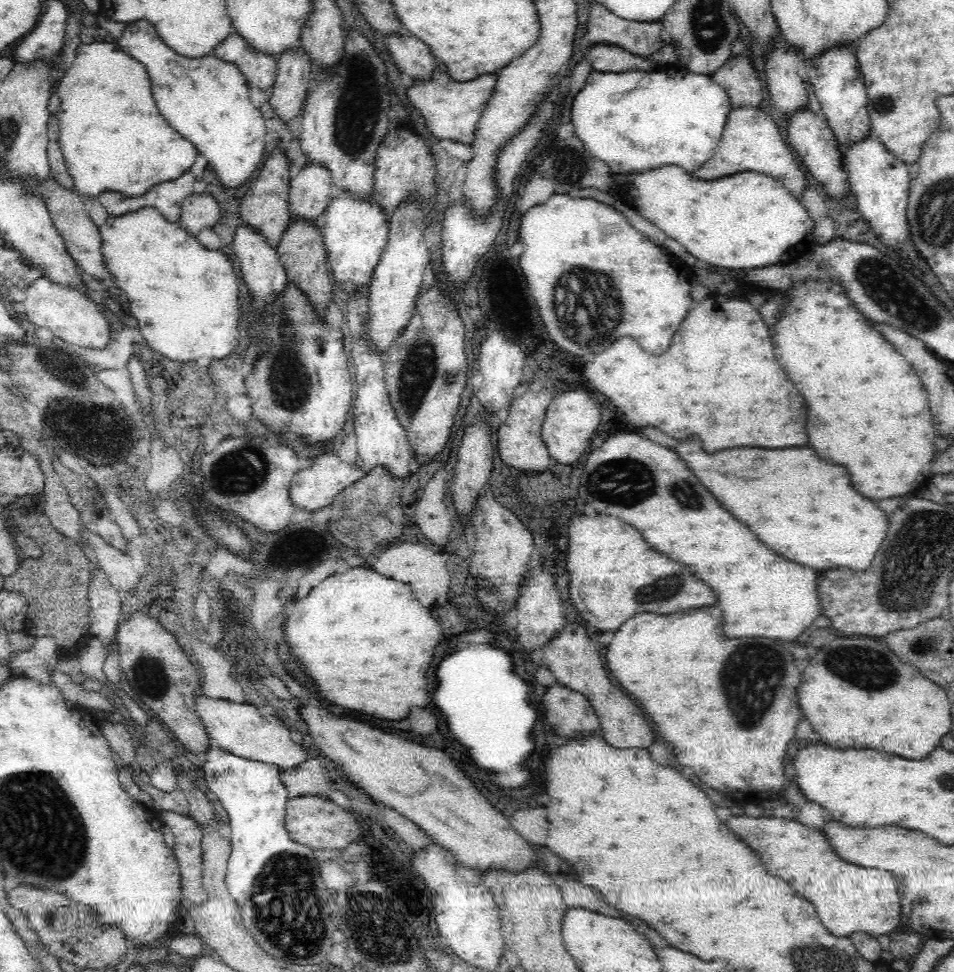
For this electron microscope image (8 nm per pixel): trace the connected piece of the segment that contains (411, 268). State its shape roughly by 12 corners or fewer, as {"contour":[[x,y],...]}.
{"contour":[[410,128],[386,130],[372,201],[389,218],[369,282],[367,336],[399,338],[431,260],[435,161]]}

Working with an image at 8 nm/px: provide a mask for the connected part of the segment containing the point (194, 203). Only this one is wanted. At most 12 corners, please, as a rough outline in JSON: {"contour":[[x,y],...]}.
{"contour":[[210,192],[182,202],[180,224],[197,237],[213,229],[220,205]]}

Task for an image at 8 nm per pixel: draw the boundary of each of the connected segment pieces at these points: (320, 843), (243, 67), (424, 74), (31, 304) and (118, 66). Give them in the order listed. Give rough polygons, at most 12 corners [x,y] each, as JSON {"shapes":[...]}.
{"shapes":[[[320,795],[290,799],[290,838],[313,851],[346,848],[356,817]],[[238,32],[212,52],[233,62],[249,88],[269,91],[276,57],[252,48]],[[386,35],[401,73],[430,80],[434,56],[416,36]],[[38,278],[21,302],[64,348],[111,341],[98,303]],[[81,43],[58,143],[76,193],[142,196],[199,152],[144,64]]]}

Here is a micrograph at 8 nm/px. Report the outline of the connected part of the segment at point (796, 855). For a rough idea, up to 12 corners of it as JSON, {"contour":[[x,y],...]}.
{"contour":[[732,816],[766,870],[816,906],[828,932],[900,924],[890,872],[838,860],[822,832]]}

